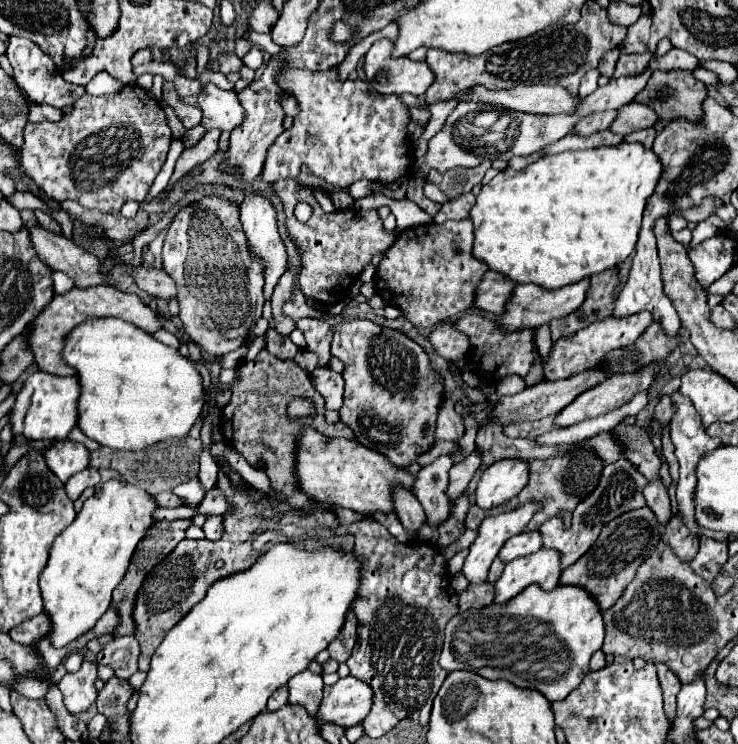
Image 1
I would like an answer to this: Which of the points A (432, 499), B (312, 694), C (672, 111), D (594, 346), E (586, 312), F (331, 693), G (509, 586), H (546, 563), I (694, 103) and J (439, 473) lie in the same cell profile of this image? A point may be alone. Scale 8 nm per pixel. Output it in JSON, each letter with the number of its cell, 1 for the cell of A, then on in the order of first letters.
{"A":1,"B":2,"C":3,"D":4,"E":5,"F":6,"G":7,"H":7,"I":3,"J":1}

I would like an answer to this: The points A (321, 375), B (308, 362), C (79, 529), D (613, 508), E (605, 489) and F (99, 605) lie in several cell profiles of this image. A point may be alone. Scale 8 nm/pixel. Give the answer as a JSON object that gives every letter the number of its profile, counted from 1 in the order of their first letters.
{"A":1,"B":2,"C":3,"D":4,"E":4,"F":3}

